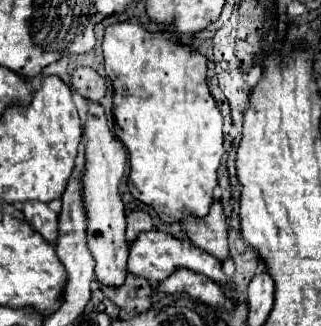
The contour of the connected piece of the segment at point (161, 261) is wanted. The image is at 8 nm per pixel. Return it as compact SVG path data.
M150 230L150 232L140 232L138 238L130 244L130 254L128 254L128 272L146 278L150 284L158 284L160 280L168 278L176 268L188 268L192 272L198 274L206 274L208 278L212 278L218 284L226 284L226 276L222 272L222 264L218 258L210 256L208 252L196 248L194 244L190 244L188 240L178 240L168 232L160 232L160 230Z

